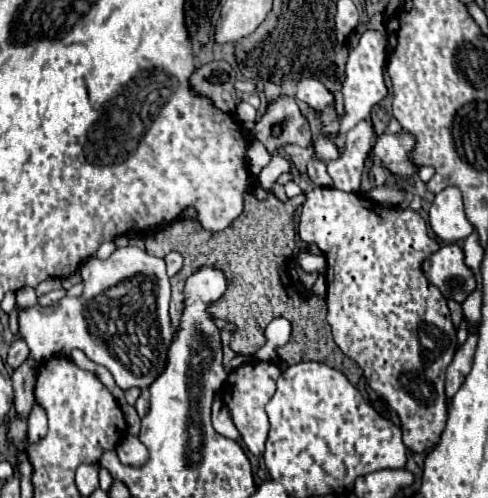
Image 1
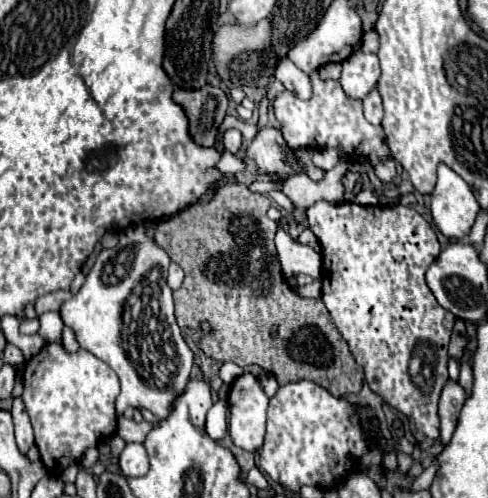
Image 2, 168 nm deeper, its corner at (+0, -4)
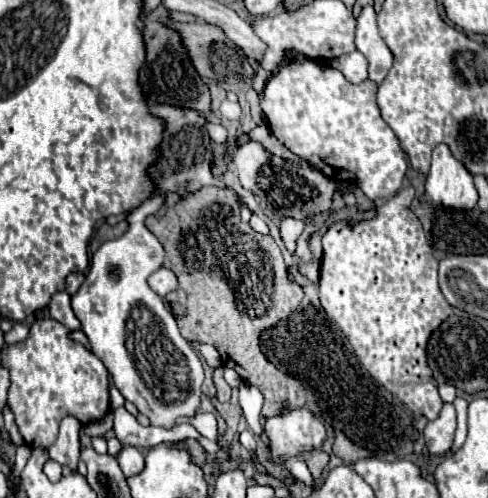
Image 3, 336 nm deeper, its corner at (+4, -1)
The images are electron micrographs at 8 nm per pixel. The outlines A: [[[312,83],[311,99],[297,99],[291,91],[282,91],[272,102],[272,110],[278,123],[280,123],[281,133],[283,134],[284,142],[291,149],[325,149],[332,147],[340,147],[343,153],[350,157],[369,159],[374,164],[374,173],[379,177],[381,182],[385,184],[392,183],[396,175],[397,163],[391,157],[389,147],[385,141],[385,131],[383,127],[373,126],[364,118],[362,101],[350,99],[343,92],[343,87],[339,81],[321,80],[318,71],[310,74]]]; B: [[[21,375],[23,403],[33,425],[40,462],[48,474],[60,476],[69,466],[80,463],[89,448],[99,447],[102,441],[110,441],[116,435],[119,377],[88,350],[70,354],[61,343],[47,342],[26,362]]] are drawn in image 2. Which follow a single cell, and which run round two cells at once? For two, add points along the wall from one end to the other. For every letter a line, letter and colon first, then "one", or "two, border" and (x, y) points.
A: one
B: one

